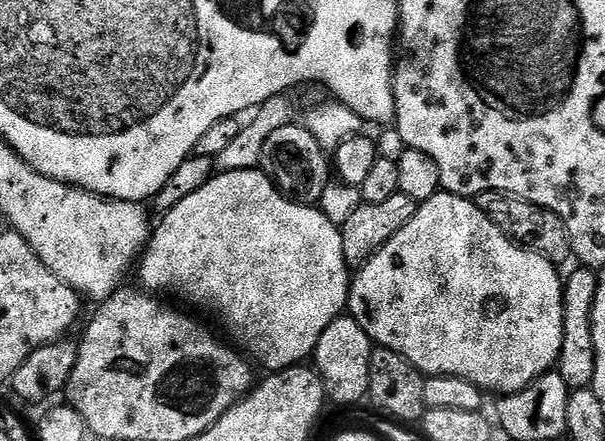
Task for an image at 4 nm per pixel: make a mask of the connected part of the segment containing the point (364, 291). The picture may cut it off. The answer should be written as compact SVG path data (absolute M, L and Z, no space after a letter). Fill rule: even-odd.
M438 191L420 202L413 216L409 218L409 222L400 226L397 232L356 270L355 276L349 282L347 313L348 316L356 319L359 327L363 327L363 331L374 346L390 349L398 353L400 357L406 357L417 368L418 373L431 377L451 375L459 379L467 379L483 391L498 389L498 394L508 395L524 389L541 374L550 372L561 355L563 323L565 322L565 290L562 274L557 274L557 269L558 266L554 262L539 255L534 249L526 249L525 246L517 244L506 233L499 231L499 227L495 227L495 223L491 223L491 219L483 215L483 211L479 211L476 200Z

